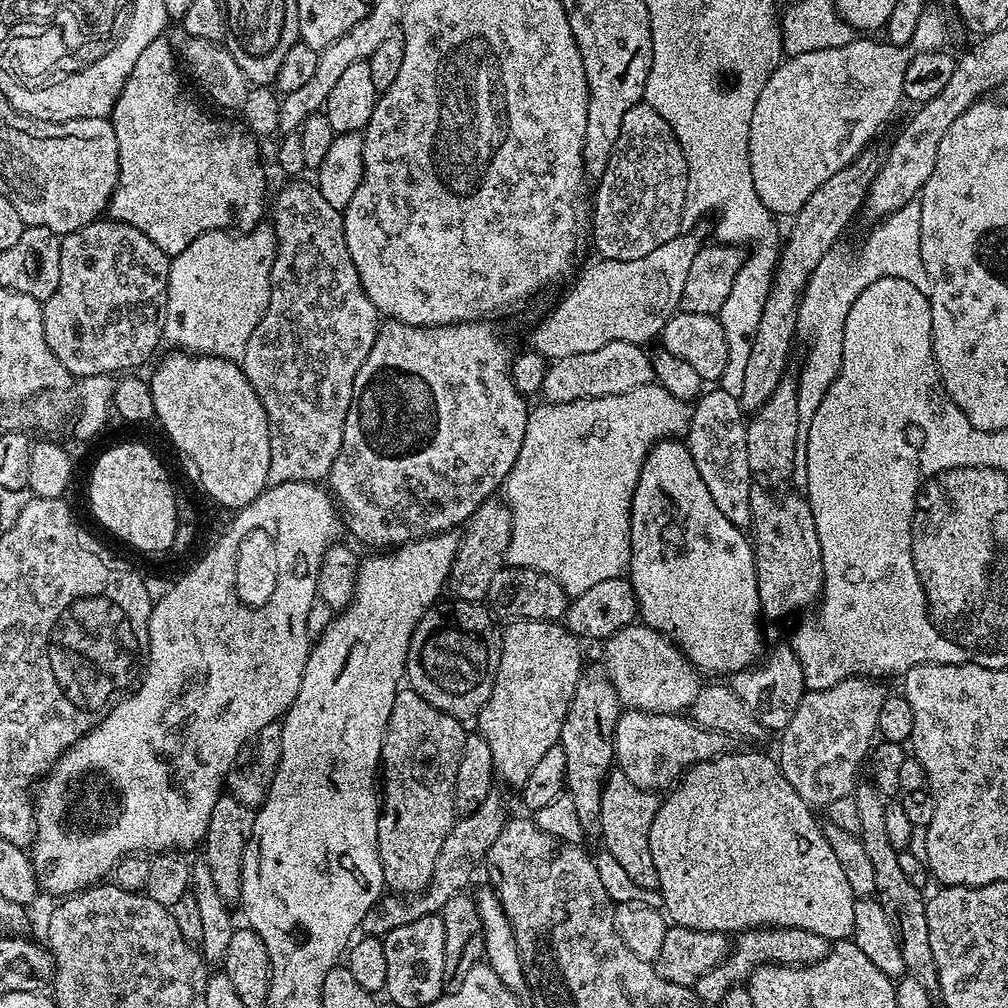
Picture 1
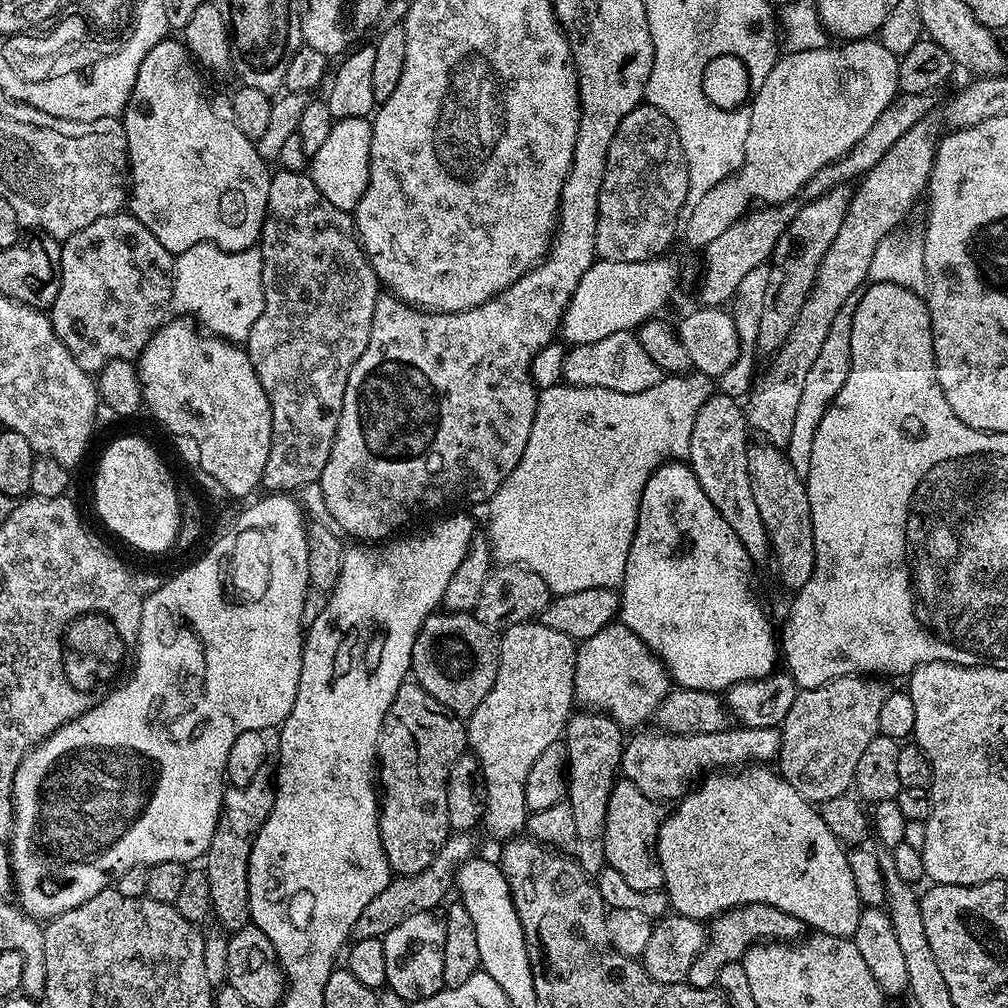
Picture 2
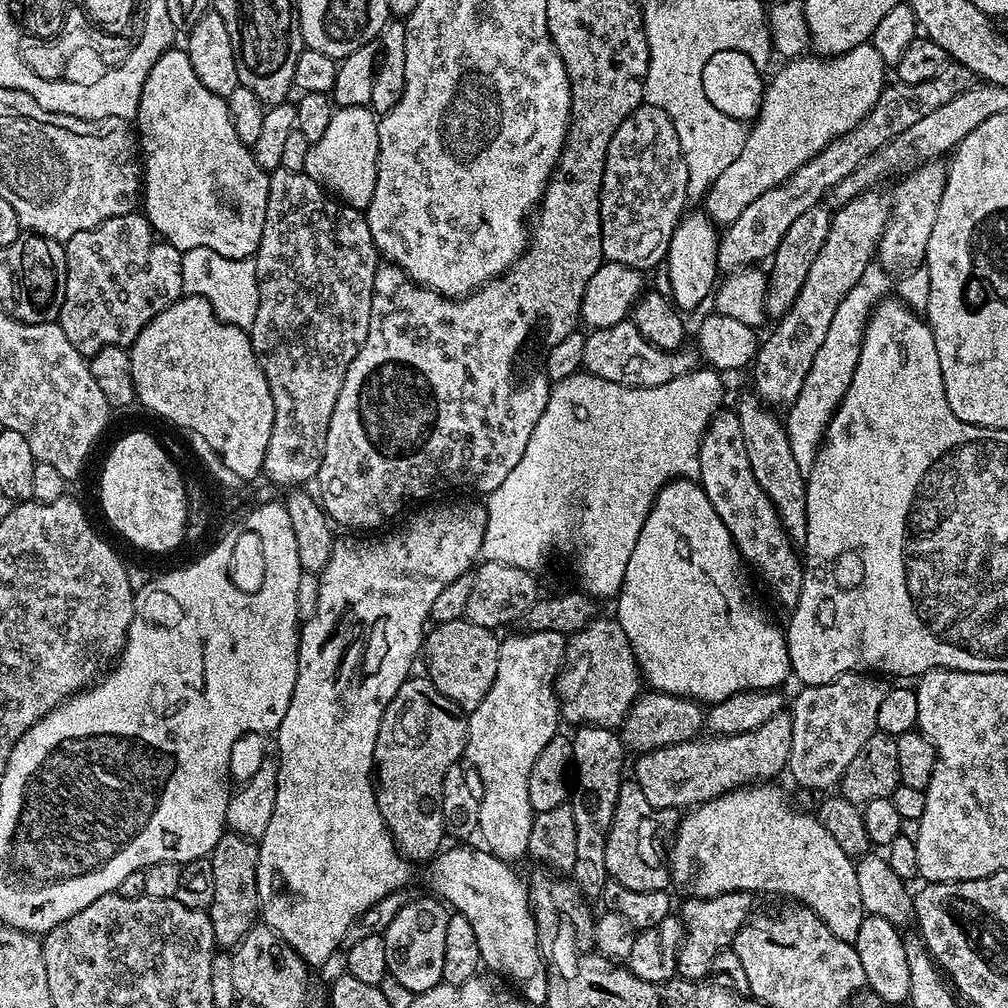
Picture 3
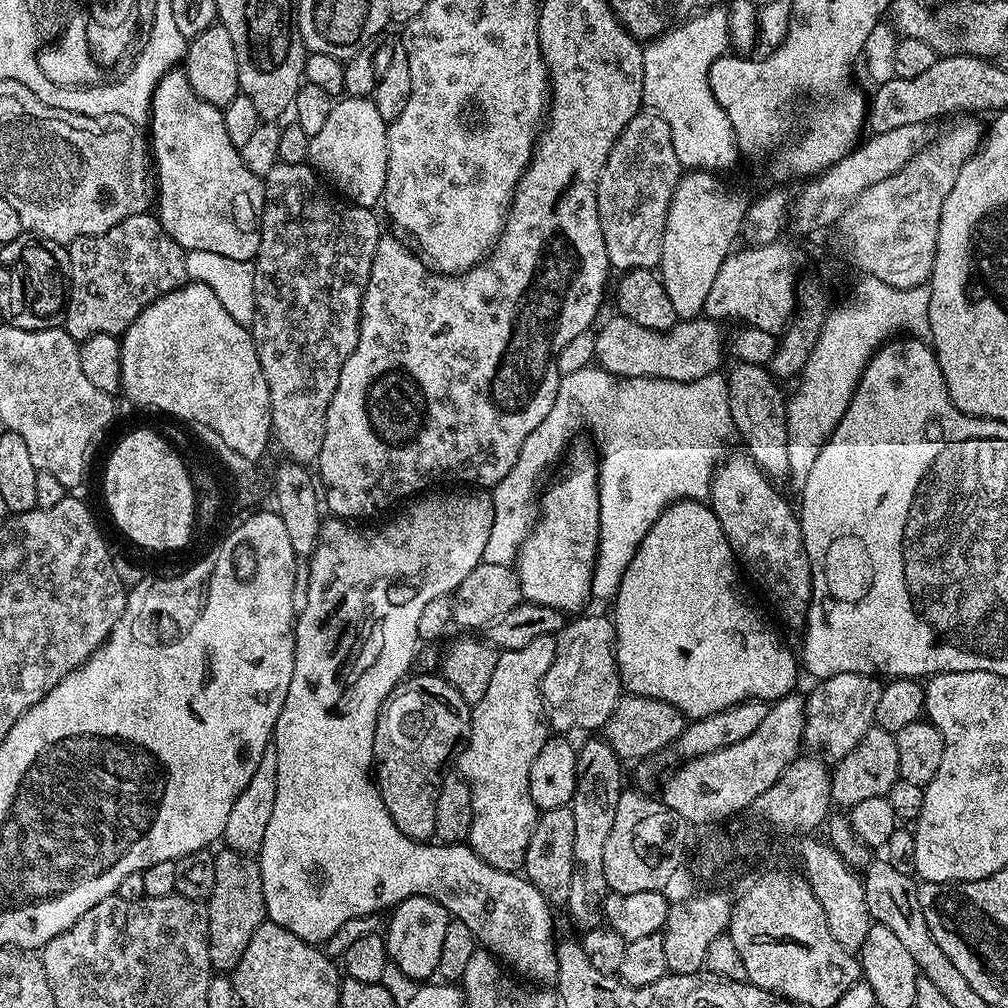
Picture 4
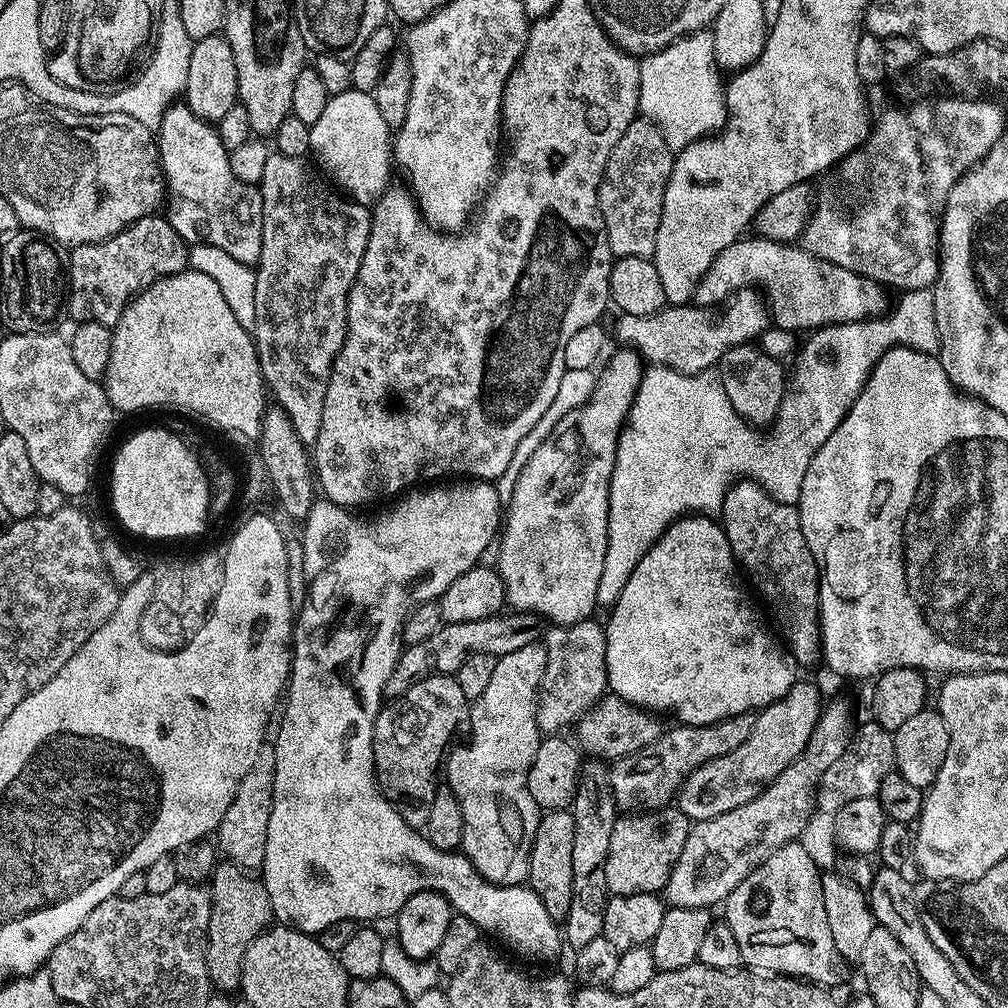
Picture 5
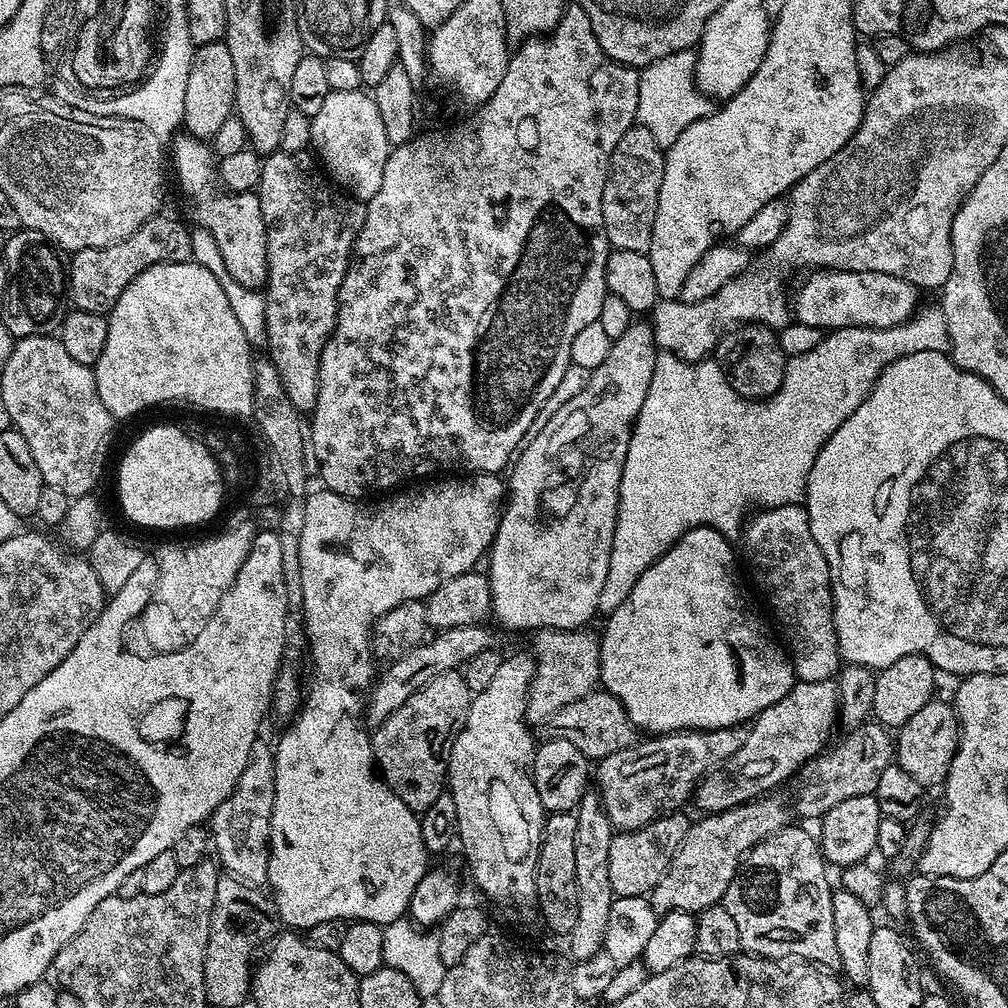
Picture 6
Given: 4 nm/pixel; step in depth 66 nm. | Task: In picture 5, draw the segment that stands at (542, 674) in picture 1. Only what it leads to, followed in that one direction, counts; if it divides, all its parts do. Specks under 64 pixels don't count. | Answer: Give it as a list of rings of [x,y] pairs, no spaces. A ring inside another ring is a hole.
[[[540,642],[522,646],[505,656],[497,656],[490,683],[487,684],[486,690],[482,690],[479,698],[470,704],[472,726],[467,737],[468,744],[462,745],[461,748],[453,747],[446,756],[446,784],[462,806],[464,825],[460,848],[473,869],[482,874],[482,878],[495,884],[524,884],[530,870],[530,850],[542,809],[536,805],[530,794],[528,775],[542,739],[540,727],[536,724],[536,706],[545,670],[546,650]]]

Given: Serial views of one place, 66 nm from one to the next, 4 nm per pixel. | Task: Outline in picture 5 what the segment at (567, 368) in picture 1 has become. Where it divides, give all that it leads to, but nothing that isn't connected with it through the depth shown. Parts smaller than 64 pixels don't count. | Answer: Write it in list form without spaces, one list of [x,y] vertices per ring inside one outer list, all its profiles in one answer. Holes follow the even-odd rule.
[[[745,290],[743,292],[736,293],[735,296],[729,296],[723,307],[717,306],[714,308],[697,308],[695,306],[666,306],[660,312],[655,312],[653,316],[625,316],[623,314],[617,315],[616,320],[616,336],[614,332],[614,340],[618,343],[617,345],[623,346],[628,350],[635,350],[649,365],[660,364],[664,368],[669,368],[670,370],[678,370],[682,374],[687,376],[693,376],[699,372],[706,372],[715,369],[719,365],[720,360],[725,354],[727,354],[730,349],[739,346],[747,345],[749,342],[755,341],[764,330],[769,327],[770,324],[770,313],[768,310],[768,305],[761,293],[756,290]]]

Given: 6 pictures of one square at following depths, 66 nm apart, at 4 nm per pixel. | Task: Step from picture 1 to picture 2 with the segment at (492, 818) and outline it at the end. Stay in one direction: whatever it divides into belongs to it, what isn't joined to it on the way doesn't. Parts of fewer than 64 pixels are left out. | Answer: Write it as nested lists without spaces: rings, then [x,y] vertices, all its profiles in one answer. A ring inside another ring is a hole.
[[[457,832],[449,835],[448,841],[442,846],[442,850],[434,858],[434,862],[430,862],[430,866],[426,870],[422,870],[413,876],[396,876],[386,886],[386,890],[382,890],[382,894],[378,894],[378,898],[372,899],[366,906],[366,910],[362,910],[362,914],[358,914],[358,922],[354,922],[352,927],[351,939],[353,941],[362,938],[378,938],[383,940],[386,934],[390,934],[390,930],[394,930],[394,926],[398,926],[398,922],[406,922],[406,918],[410,918],[410,914],[418,914],[419,912],[430,912],[439,909],[449,899],[448,891],[453,891],[456,883],[456,872],[468,860],[473,859],[476,844],[472,841],[473,837],[467,832]]]

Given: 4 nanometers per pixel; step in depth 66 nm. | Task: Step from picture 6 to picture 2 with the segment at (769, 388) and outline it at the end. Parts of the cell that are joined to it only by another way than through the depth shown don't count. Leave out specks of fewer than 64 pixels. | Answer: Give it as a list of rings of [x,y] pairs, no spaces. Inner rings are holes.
[[[756,442],[749,447],[748,469],[754,502],[758,502],[758,510],[768,528],[780,580],[791,590],[799,590],[814,570],[814,518],[810,514],[810,494],[805,477],[797,474],[787,455],[777,445],[767,442]]]

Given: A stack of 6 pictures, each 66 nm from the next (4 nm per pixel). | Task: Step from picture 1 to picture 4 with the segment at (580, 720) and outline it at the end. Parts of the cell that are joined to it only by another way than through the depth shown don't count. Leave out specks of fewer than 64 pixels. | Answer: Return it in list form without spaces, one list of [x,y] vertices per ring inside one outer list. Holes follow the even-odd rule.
[[[603,738],[579,745],[576,753],[576,789],[572,795],[574,814],[574,878],[570,878],[570,898],[566,911],[580,930],[599,928],[605,923],[604,900],[609,894],[606,882],[605,851],[610,826],[614,826],[614,810],[622,791],[622,761]]]

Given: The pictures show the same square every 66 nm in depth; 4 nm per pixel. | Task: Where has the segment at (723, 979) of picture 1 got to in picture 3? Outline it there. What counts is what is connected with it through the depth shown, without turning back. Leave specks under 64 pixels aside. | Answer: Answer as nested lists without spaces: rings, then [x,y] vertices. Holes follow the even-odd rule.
[[[723,892],[714,898],[688,898],[681,908],[679,905],[678,915],[684,923],[684,941],[680,943],[676,963],[679,979],[700,982],[711,973],[714,954],[729,947],[740,927],[747,924],[753,915],[752,900],[754,896],[750,892]]]

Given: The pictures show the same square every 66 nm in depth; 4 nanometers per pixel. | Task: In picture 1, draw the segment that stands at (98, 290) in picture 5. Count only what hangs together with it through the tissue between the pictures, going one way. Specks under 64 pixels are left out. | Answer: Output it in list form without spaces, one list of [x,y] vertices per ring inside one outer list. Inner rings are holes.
[[[111,218],[93,220],[92,223],[82,226],[78,230],[69,232],[60,241],[60,253],[62,254],[62,274],[58,277],[58,290],[50,294],[50,298],[43,301],[42,326],[46,330],[48,344],[55,350],[57,358],[63,362],[69,377],[83,378],[86,376],[112,376],[124,374],[129,370],[140,370],[144,363],[156,352],[156,347],[164,340],[164,311],[168,301],[168,275],[170,274],[171,259],[142,230],[138,230],[129,224],[123,224]]]

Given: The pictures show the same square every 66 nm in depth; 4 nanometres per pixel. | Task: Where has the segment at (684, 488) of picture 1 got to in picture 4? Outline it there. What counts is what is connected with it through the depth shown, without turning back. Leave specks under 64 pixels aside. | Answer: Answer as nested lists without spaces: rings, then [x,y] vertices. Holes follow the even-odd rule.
[[[677,500],[670,505],[650,526],[646,538],[638,546],[634,558],[630,558],[630,566],[626,566],[626,574],[622,574],[622,582],[618,586],[614,597],[616,604],[616,665],[620,671],[621,685],[631,695],[645,696],[646,698],[658,698],[662,702],[670,702],[682,710],[685,718],[699,718],[718,714],[718,710],[726,710],[743,700],[763,700],[765,702],[775,702],[783,696],[793,695],[796,684],[796,668],[798,672],[798,656],[791,652],[786,645],[780,641],[780,636],[771,628],[764,624],[760,617],[760,612],[744,597],[744,592],[740,589],[740,576],[736,573],[738,561],[732,554],[732,547],[718,522],[718,518],[713,514],[711,507],[707,503],[699,500]]]

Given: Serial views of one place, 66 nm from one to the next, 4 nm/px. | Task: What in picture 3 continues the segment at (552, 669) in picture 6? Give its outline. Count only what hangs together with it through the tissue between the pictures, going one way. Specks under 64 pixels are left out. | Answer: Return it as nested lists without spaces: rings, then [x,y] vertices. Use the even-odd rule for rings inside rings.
[[[597,618],[589,622],[582,630],[567,637],[564,645],[564,664],[556,677],[556,698],[560,702],[560,714],[572,726],[593,724],[599,728],[619,729],[624,717],[632,709],[632,704],[642,692],[642,677],[634,650],[615,618]]]

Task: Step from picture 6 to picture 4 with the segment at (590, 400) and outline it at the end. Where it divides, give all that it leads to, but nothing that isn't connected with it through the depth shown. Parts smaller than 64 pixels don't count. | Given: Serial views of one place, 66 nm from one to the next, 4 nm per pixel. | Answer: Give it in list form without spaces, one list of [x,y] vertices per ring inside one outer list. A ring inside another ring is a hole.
[[[578,440],[563,457],[565,472],[548,489],[543,489],[538,515],[514,561],[524,600],[529,604],[554,606],[554,610],[565,614],[579,613],[583,609],[580,607],[590,600],[600,545],[598,452],[591,443]]]

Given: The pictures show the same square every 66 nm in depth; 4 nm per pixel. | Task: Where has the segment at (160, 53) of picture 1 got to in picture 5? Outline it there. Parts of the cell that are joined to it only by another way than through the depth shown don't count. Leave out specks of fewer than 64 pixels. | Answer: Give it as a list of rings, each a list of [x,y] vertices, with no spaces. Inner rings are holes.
[[[174,102],[166,110],[155,138],[160,148],[160,165],[164,171],[166,208],[168,204],[166,219],[170,226],[178,230],[185,242],[200,237],[207,243],[218,246],[218,250],[226,250],[230,258],[236,258],[242,264],[256,265],[262,254],[262,194],[257,185],[242,182],[234,170],[230,170],[228,151],[226,146],[222,146],[222,138],[218,138],[215,127],[209,121],[198,118],[198,114],[194,114],[194,110],[190,110],[187,104]]]

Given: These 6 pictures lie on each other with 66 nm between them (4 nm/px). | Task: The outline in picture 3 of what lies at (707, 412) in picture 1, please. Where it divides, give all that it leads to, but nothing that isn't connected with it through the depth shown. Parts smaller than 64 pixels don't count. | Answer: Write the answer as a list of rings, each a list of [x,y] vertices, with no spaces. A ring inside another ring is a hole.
[[[721,410],[713,416],[700,443],[700,475],[698,483],[703,488],[710,506],[718,510],[718,518],[726,522],[730,538],[734,538],[736,551],[747,565],[753,564],[768,588],[785,604],[788,610],[795,608],[802,594],[804,566],[797,545],[788,537],[784,523],[768,495],[758,486],[754,470],[750,470],[750,458],[746,458],[746,446],[735,411]]]

